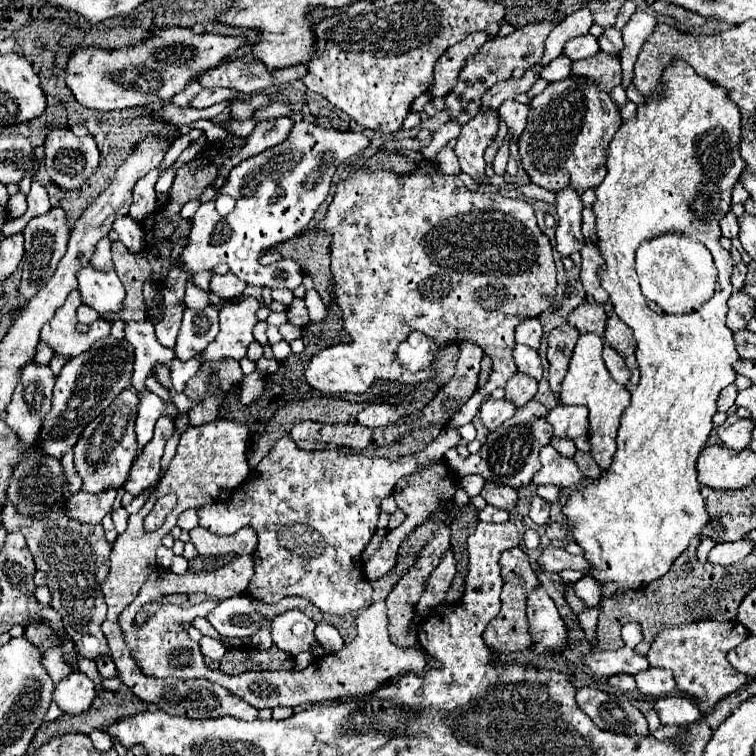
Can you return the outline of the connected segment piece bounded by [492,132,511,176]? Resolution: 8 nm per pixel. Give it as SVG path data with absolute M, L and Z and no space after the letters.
M508 132L503 141L502 147L500 147L500 149L498 150L492 163L494 173L499 176L502 176L506 172L505 169L510 156L509 152L510 140L511 135Z

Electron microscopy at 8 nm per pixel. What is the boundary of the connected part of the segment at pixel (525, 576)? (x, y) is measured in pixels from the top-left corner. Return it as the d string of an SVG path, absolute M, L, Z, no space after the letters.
M521 548L505 550L505 554L501 554L501 578L503 578L501 612L497 614L497 618L491 620L491 624L483 632L483 640L489 648L495 648L495 652L511 654L531 646L531 632L527 624L527 596L541 586L541 580L537 578L537 572L529 562L527 552L523 552Z

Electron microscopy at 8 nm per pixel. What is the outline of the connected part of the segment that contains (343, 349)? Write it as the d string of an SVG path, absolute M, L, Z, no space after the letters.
M421 162L411 174L395 174L393 170L355 170L351 178L343 180L337 184L337 192L335 198L327 210L327 216L317 222L319 230L327 230L333 234L333 244L331 244L331 274L335 278L335 296L337 296L337 304L343 310L343 320L345 320L345 330L349 332L349 336L353 338L351 344L347 346L335 346L335 348L325 348L325 352L319 352L311 358L307 370L305 370L305 378L307 382L319 390L319 392L327 392L327 394L335 394L335 392L351 392L351 394L363 394L371 382L375 378L385 378L385 380L399 380L403 384L417 384L417 382L425 382L429 378L433 378L433 368L427 370L419 370L415 374L407 372L399 362L397 362L397 344L401 340L405 340L409 336L409 332L413 330L421 330L425 336L435 338L437 344L445 344L445 342L461 342L461 340L469 340L473 344L477 344L485 354L491 356L493 362L493 372L489 378L489 384L485 388L503 388L505 382L517 372L515 360L513 360L513 346L515 346L515 326L531 316L539 316L541 312L545 312L553 298L555 298L555 262L551 256L551 244L549 238L539 230L537 220L535 220L535 212L533 208L525 202L525 200L511 200L501 196L499 192L473 192L467 190L461 178L457 175L443 174L439 170L439 166L435 162Z

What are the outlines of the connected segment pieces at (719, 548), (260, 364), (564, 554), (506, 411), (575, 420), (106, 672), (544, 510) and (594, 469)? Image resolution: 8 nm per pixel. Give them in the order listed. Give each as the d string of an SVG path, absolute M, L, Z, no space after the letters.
M737 540L737 542L723 542L723 544L717 544L711 552L709 552L709 562L711 564L721 564L721 566L729 566L729 564L735 564L739 560L743 560L751 548L755 544L749 542L749 540Z
M262 357L256 362L256 366L264 375L268 375L275 373L279 369L280 363L275 359Z
M545 548L539 556L539 564L547 572L559 572L561 568L573 568L583 574L591 572L591 564L587 564L585 556L573 556L563 548Z
M487 398L483 404L481 404L481 410L479 410L479 416L483 420L483 424L487 426L487 430L495 430L497 426L501 426L507 418L511 418L515 414L515 404L511 404L509 400L493 400L493 398Z
M559 404L549 410L547 420L553 424L553 436L577 438L587 434L587 408Z
M99 658L97 660L97 668L99 668L99 672L101 672L101 676L103 678L115 678L115 676L119 676L117 674L117 668L115 668L115 664L113 664L113 660L111 658Z
M535 496L533 502L531 502L531 510L529 510L529 518L535 522L535 524L547 524L547 518L549 518L549 502L543 500L541 496Z
M577 452L573 458L575 458L579 470L581 470L587 478L591 478L591 480L597 480L597 478L599 478L599 466L595 464L595 460L593 460L589 454Z

